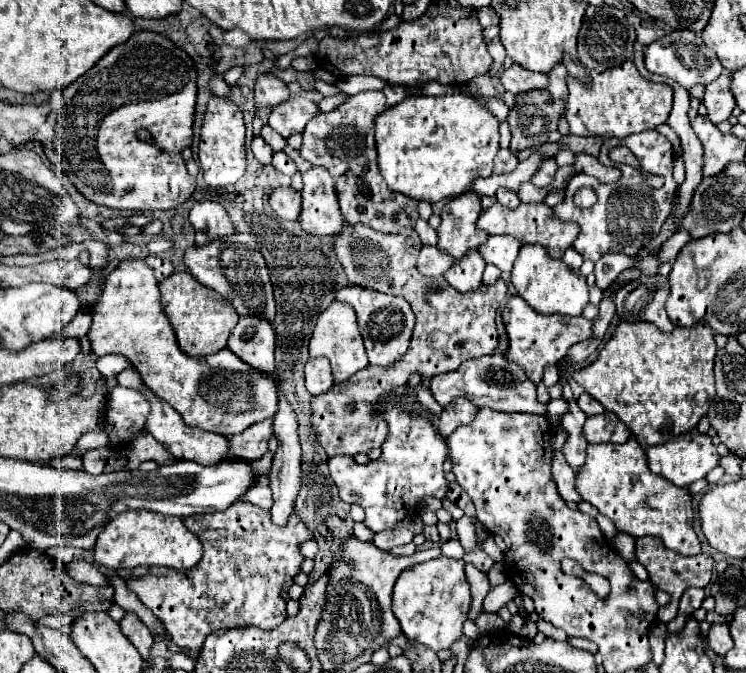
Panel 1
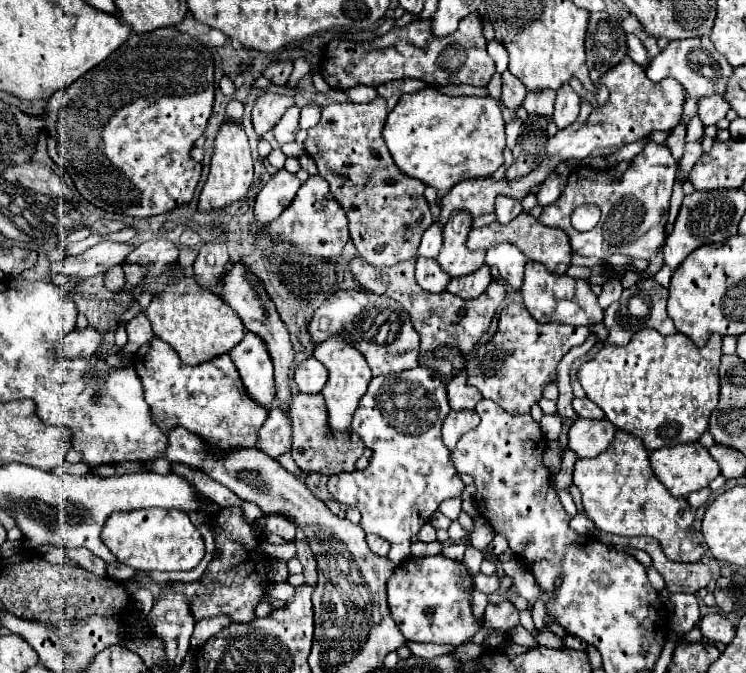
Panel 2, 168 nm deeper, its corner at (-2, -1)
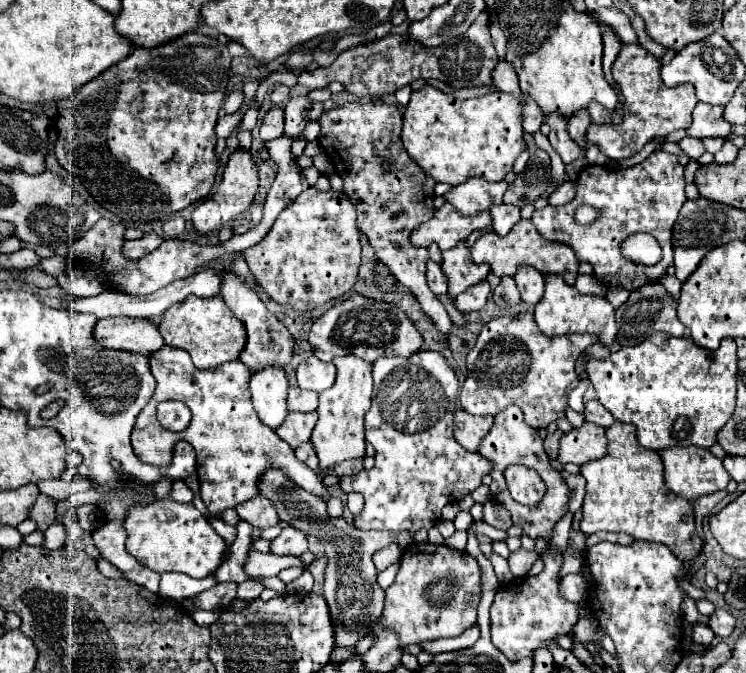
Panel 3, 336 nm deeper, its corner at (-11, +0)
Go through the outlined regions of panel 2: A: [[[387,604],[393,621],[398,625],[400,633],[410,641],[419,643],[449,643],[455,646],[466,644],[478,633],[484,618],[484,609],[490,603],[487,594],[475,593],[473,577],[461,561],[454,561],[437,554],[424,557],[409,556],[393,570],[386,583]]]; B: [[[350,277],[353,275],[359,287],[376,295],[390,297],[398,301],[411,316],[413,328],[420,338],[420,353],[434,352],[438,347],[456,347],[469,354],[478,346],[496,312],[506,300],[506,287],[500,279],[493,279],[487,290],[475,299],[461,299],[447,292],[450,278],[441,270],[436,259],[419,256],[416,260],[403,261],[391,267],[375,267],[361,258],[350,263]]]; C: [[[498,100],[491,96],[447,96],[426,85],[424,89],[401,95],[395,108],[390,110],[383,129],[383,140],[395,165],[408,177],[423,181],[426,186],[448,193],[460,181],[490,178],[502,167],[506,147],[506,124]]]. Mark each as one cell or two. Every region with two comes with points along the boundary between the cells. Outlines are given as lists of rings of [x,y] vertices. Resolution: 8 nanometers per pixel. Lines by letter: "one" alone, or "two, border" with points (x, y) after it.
A: two, border (474, 592), (470, 597), (469, 603), (472, 615), (479, 624)
B: two, border (416, 260), (413, 274), (416, 281), (425, 290), (433, 293), (446, 290)
C: one

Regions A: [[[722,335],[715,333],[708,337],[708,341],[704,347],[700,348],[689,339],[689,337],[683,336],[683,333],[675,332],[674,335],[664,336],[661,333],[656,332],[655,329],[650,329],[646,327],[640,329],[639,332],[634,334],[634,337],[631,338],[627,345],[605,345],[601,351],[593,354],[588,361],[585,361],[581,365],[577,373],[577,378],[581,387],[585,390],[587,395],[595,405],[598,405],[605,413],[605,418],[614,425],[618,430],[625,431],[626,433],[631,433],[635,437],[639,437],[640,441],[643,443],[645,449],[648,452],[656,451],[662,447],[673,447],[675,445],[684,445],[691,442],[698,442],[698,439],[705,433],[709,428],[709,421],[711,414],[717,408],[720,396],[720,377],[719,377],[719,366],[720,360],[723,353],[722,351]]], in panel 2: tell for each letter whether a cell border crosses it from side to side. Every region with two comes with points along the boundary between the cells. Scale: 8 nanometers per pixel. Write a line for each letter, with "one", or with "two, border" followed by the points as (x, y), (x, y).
A: one

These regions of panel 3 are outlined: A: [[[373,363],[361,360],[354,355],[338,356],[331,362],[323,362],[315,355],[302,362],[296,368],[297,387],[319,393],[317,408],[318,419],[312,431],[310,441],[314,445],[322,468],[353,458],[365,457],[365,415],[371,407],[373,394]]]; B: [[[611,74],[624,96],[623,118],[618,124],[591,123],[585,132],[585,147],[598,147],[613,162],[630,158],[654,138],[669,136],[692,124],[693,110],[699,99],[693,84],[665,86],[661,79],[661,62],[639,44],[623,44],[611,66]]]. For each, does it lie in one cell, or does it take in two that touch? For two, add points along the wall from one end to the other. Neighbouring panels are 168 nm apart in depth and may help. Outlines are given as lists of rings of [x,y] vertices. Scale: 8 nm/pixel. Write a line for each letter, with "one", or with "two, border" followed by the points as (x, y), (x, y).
A: two, border (331, 361), (336, 371), (334, 381), (329, 387), (318, 392)
B: one

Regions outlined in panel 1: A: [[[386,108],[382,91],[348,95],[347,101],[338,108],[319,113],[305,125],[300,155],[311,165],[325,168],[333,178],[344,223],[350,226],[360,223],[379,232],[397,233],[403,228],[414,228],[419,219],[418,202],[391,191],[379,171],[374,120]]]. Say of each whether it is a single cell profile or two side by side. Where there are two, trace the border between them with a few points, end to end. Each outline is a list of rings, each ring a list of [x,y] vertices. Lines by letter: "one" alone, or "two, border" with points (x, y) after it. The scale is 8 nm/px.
A: one

